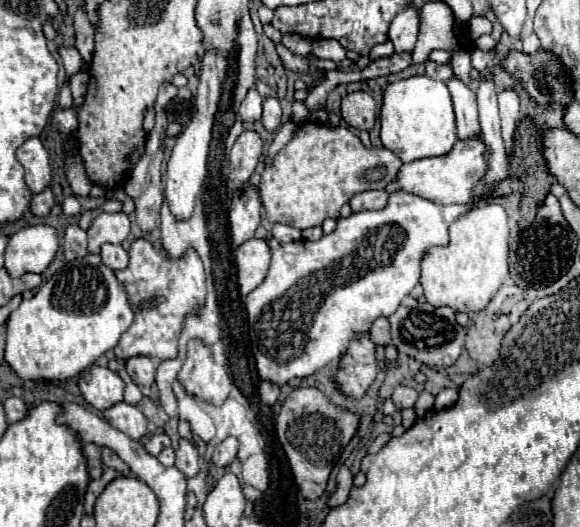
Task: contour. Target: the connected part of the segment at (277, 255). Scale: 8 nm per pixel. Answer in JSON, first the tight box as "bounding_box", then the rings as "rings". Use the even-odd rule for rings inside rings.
{"bounding_box":[244,77,510,385],"rings":[[[482,77],[480,79],[480,89],[478,89],[478,109],[480,109],[480,125],[482,125],[482,141],[486,145],[486,159],[488,159],[488,171],[484,173],[482,181],[478,181],[478,185],[474,185],[474,197],[472,201],[468,201],[466,205],[436,205],[428,199],[422,199],[418,195],[412,195],[412,193],[406,193],[406,191],[396,191],[390,195],[390,201],[384,209],[380,211],[360,211],[360,213],[354,213],[346,219],[338,219],[338,227],[330,233],[330,235],[324,235],[320,241],[292,241],[292,243],[284,243],[282,247],[274,249],[272,251],[272,263],[270,263],[270,269],[268,269],[268,275],[266,279],[254,289],[250,291],[246,297],[244,297],[244,305],[246,305],[246,313],[248,313],[248,325],[250,325],[250,345],[252,345],[252,353],[256,357],[256,367],[258,367],[258,373],[262,379],[268,379],[268,381],[274,381],[278,385],[286,385],[292,377],[308,377],[312,373],[316,373],[318,369],[322,369],[324,365],[328,365],[330,361],[338,359],[350,345],[350,341],[358,335],[364,335],[370,331],[370,325],[374,323],[374,319],[378,317],[388,317],[392,315],[400,301],[414,289],[414,285],[418,283],[420,279],[420,263],[422,263],[422,257],[426,255],[426,251],[430,247],[436,247],[436,245],[448,245],[448,227],[464,213],[468,213],[470,209],[476,209],[482,201],[488,201],[488,193],[498,185],[498,181],[504,181],[506,177],[510,177],[510,165],[508,165],[508,155],[506,155],[506,147],[504,147],[504,141],[502,141],[502,135],[500,135],[500,115],[498,115],[498,99],[496,99],[496,89],[494,89],[494,81],[490,77]]]}

